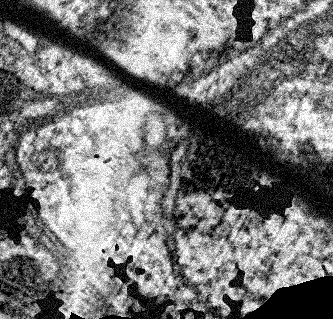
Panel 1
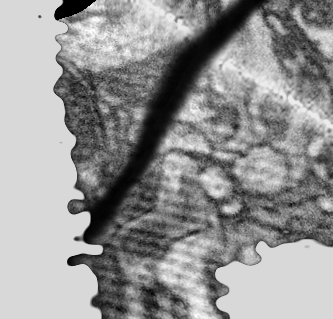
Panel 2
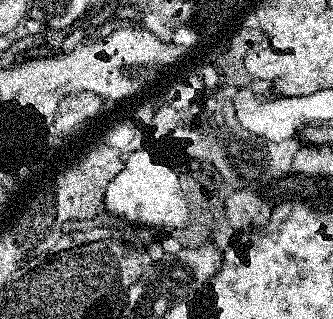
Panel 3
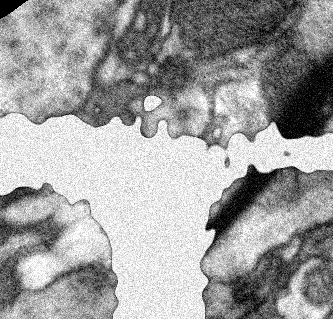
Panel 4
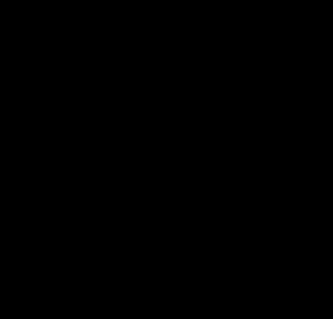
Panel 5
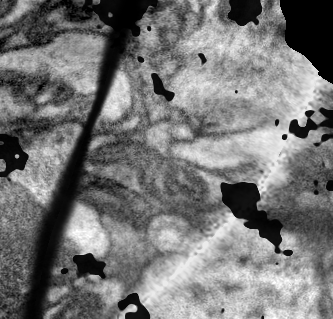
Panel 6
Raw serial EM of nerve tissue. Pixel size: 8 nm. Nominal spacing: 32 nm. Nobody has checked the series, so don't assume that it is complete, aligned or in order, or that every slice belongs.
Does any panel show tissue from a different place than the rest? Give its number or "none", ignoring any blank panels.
1

